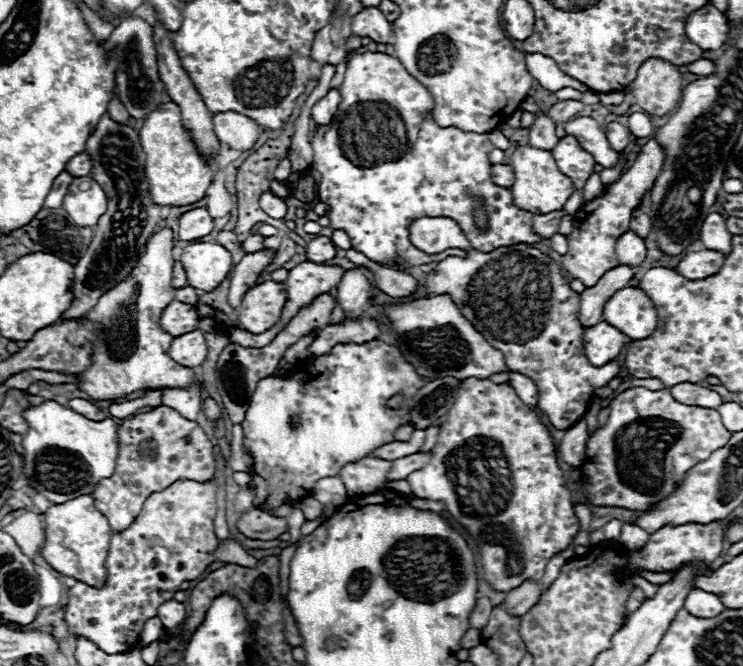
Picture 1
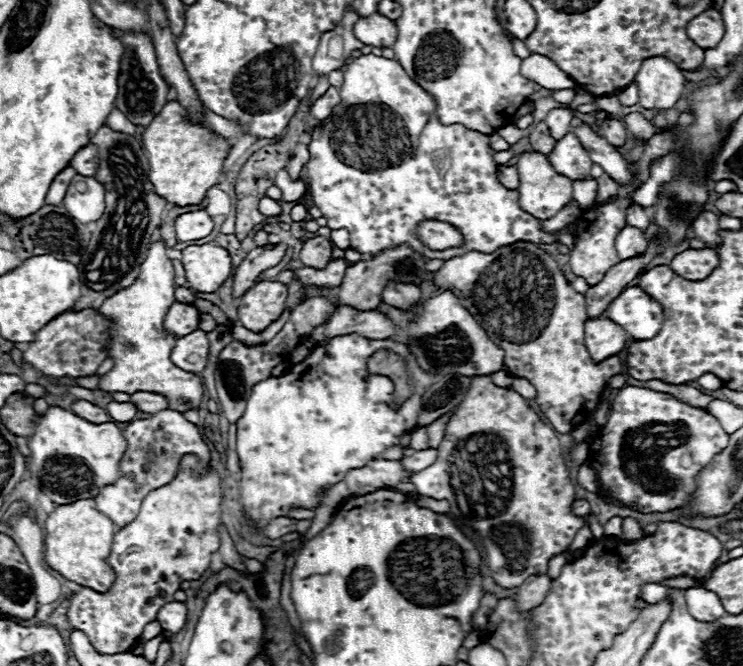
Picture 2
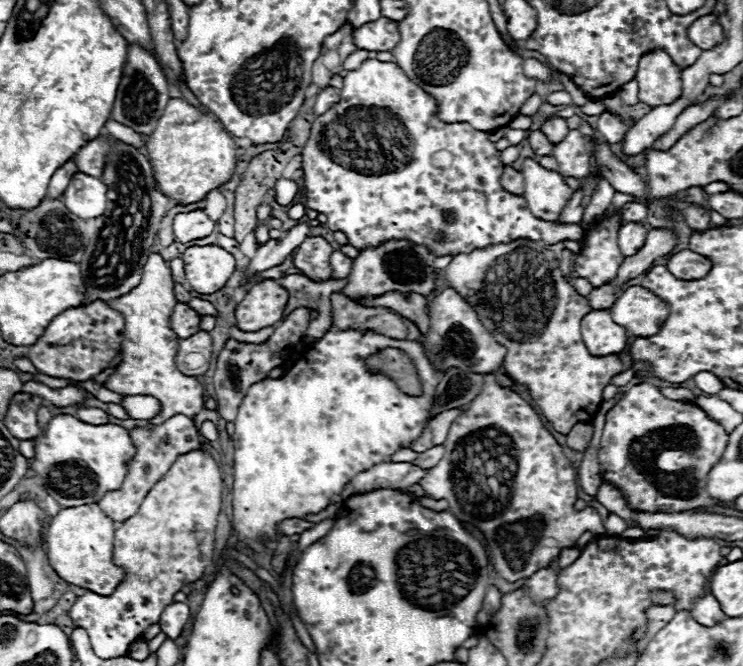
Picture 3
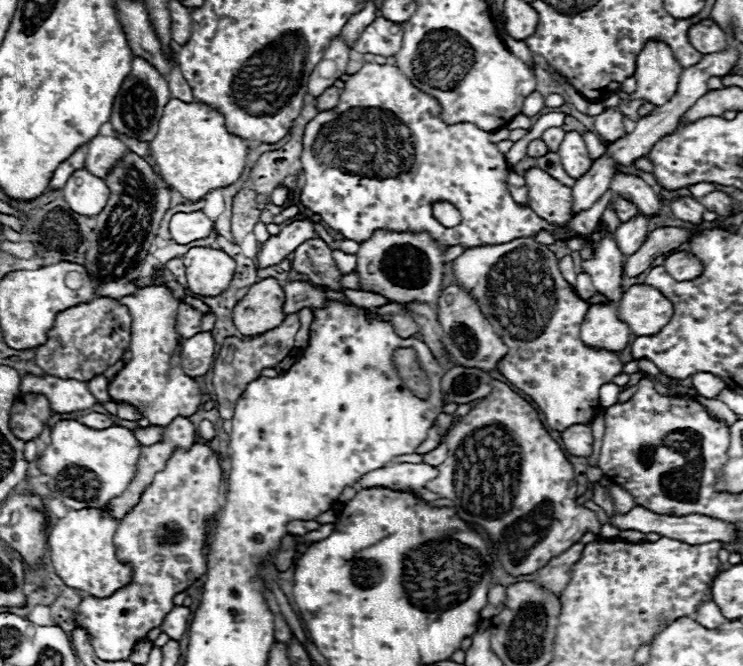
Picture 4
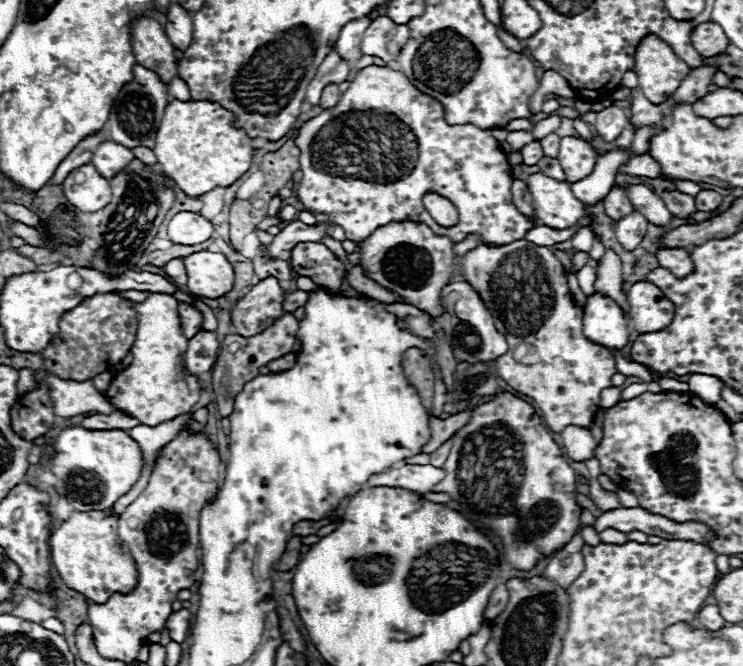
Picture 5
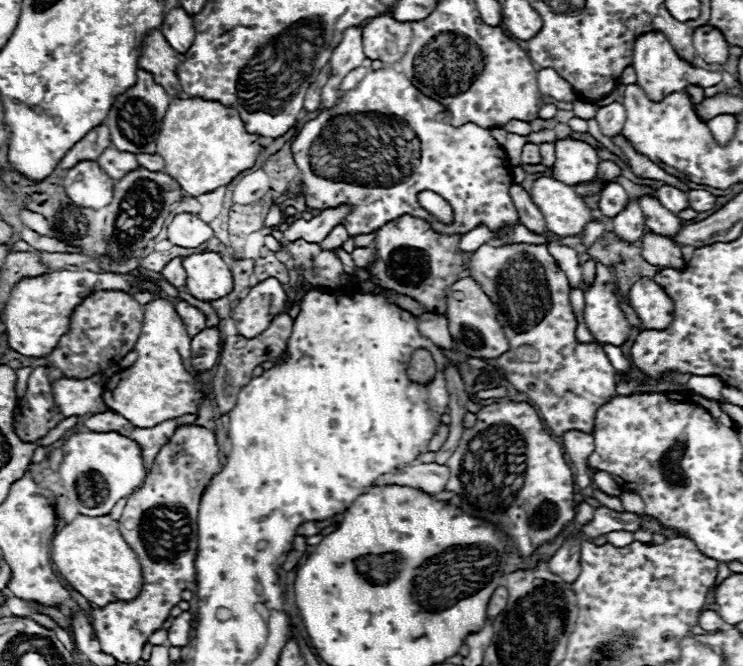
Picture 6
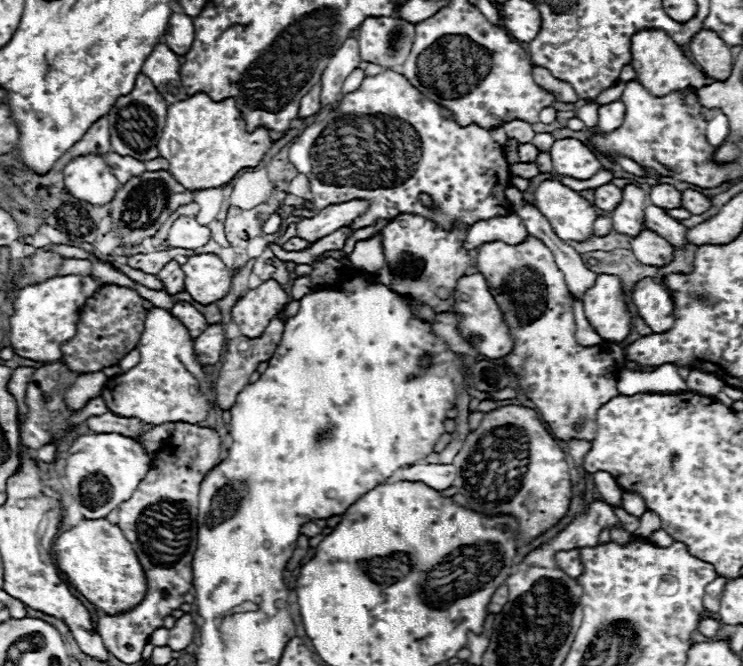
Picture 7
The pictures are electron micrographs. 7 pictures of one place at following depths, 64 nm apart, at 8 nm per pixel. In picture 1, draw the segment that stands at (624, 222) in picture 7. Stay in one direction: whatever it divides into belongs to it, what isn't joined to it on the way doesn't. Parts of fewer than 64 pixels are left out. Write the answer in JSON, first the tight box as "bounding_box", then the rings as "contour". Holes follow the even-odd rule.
{"bounding_box":[616,232,646,264],"contour":[[[624,232],[616,240],[616,256],[620,264],[642,264],[646,258],[646,244],[634,232]]]}

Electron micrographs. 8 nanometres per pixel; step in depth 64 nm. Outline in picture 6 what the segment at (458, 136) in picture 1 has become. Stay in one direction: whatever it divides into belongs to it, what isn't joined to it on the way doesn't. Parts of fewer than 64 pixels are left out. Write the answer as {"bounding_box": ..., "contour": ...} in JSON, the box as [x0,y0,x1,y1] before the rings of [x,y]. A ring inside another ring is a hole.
{"bounding_box":[292,68,518,236],"contour":[[[392,68],[368,72],[354,90],[340,98],[336,106],[324,108],[318,118],[306,124],[316,124],[316,128],[304,126],[292,142],[294,162],[304,176],[306,206],[324,210],[336,208],[336,204],[352,204],[354,212],[344,220],[350,236],[370,234],[402,214],[424,218],[434,230],[444,234],[466,234],[478,224],[486,224],[496,230],[502,224],[518,222],[516,208],[508,194],[512,186],[512,166],[504,148],[492,138],[490,130],[476,124],[464,124],[458,128],[452,126],[450,112],[442,104],[424,96],[404,74]],[[424,190],[436,192],[450,204],[454,212],[452,224],[436,220],[418,204],[416,196]]]}

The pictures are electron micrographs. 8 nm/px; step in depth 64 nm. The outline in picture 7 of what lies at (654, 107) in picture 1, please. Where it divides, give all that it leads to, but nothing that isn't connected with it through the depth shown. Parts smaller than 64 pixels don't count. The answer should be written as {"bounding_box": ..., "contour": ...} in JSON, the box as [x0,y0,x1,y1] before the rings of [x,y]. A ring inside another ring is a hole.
{"bounding_box":[630,30,710,96],"contour":[[[640,30],[632,36],[632,62],[630,62],[636,70],[636,78],[644,84],[644,88],[652,94],[652,96],[664,96],[672,90],[680,90],[680,88],[692,88],[698,90],[706,84],[710,84],[710,80],[706,80],[706,76],[690,62],[690,58],[686,58],[682,54],[682,50],[678,48],[678,44],[662,30]]]}

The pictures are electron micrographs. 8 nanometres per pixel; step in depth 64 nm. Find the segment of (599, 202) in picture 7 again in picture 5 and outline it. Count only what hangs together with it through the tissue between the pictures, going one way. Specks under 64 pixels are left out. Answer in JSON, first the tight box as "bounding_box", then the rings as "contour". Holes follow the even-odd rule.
{"bounding_box":[602,186,632,220],"contour":[[[612,186],[612,190],[608,192],[608,196],[602,200],[604,204],[604,212],[612,218],[612,220],[620,220],[622,216],[632,212],[632,204],[624,192],[624,188],[620,186]]]}

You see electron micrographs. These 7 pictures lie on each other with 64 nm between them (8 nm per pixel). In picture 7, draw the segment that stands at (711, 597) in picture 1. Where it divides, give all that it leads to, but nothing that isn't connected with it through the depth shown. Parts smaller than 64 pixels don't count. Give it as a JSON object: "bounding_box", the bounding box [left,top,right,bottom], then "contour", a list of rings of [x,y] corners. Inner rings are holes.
{"bounding_box":[698,618,720,638],"contour":[[[704,618],[704,620],[698,624],[698,630],[700,630],[700,634],[704,634],[706,638],[716,638],[716,634],[718,634],[718,630],[720,630],[720,624],[718,624],[716,620],[712,620],[712,618]]]}

